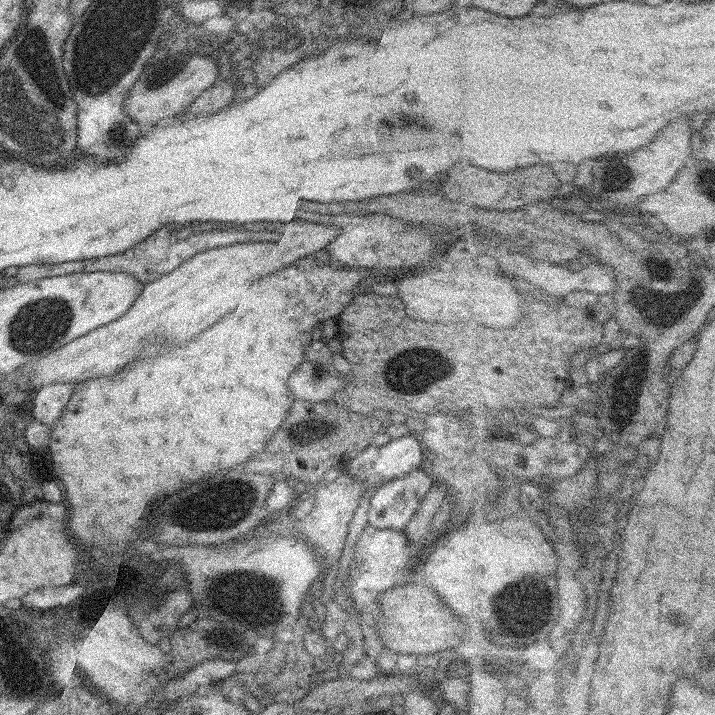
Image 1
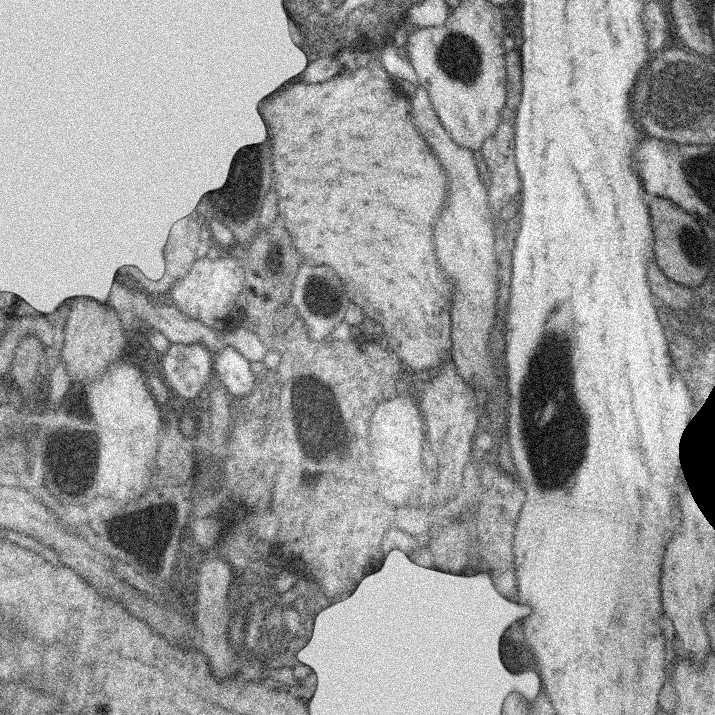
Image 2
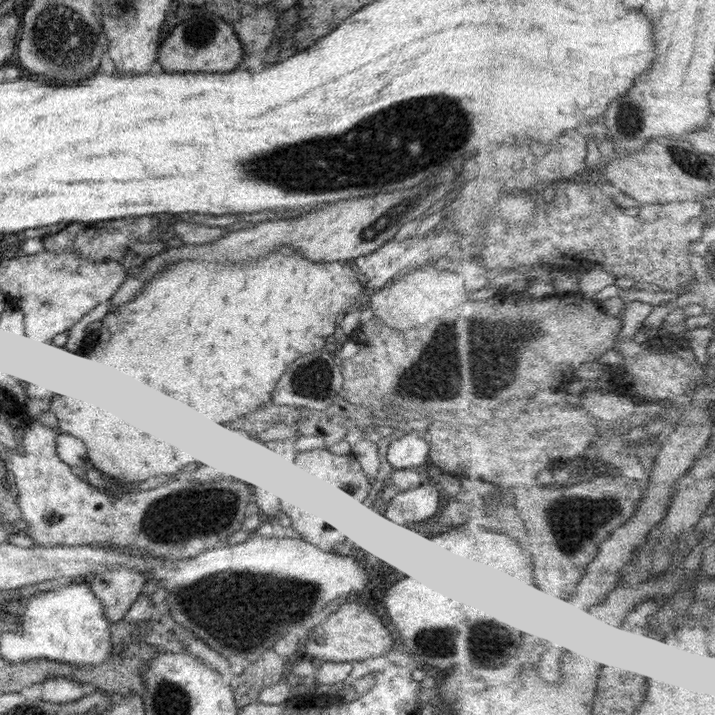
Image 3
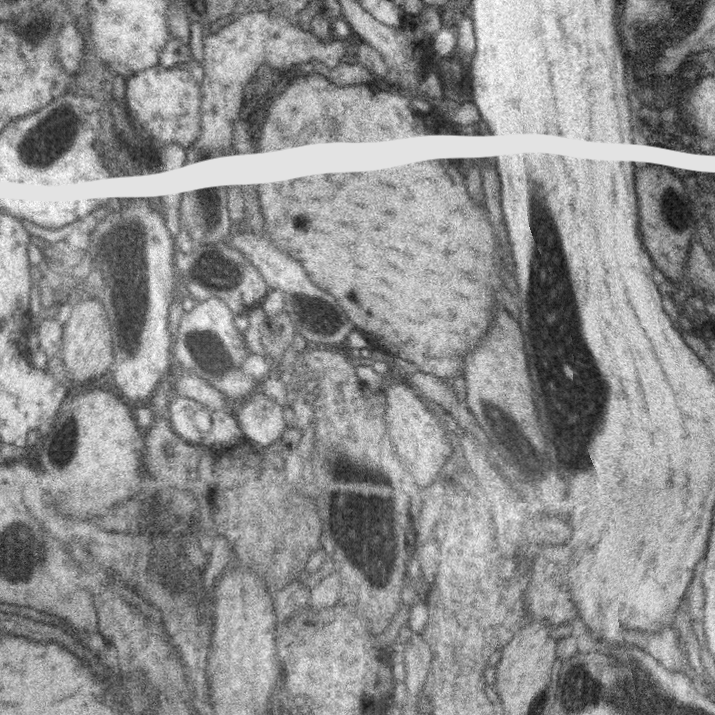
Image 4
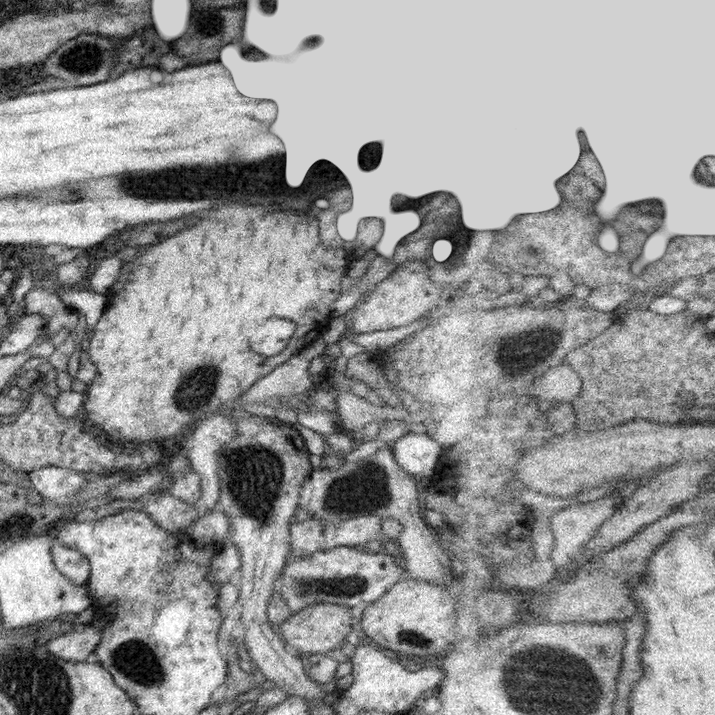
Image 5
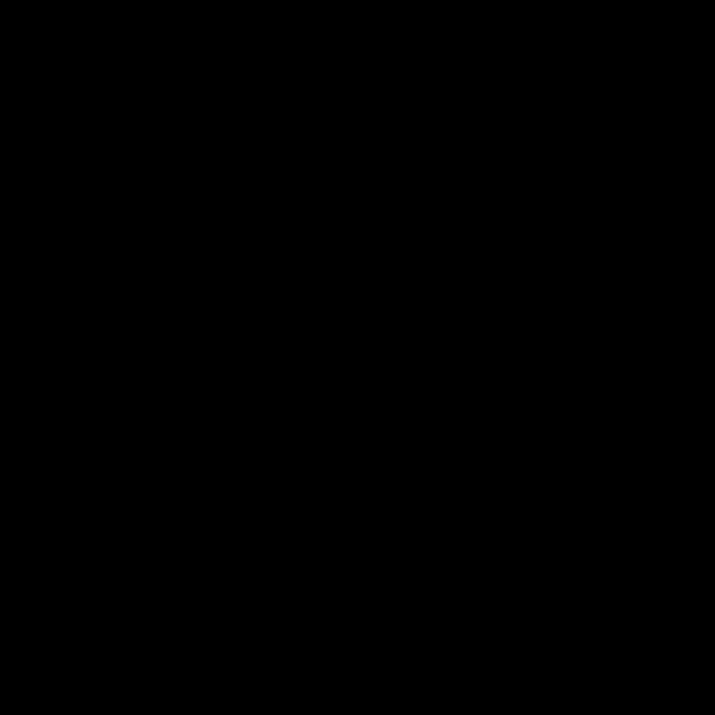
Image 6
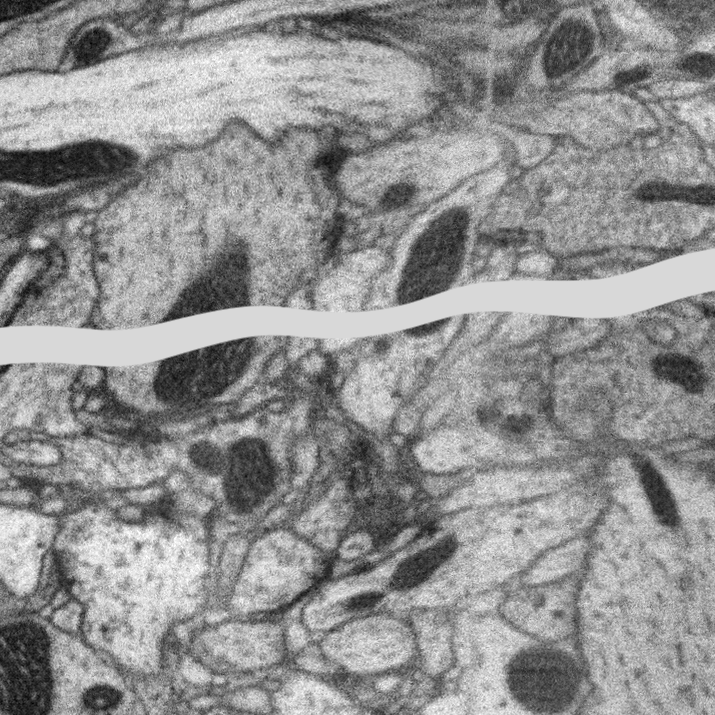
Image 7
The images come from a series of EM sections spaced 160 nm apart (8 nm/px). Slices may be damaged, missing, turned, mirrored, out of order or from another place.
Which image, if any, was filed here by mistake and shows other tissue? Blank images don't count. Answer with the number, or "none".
none

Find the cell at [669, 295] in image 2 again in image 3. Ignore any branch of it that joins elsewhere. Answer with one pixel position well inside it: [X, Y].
[253, 32]

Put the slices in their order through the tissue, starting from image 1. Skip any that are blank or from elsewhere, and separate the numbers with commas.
1, 2, 3, 4, 5, 7

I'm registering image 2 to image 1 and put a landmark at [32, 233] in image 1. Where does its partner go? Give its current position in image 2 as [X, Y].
[554, 63]

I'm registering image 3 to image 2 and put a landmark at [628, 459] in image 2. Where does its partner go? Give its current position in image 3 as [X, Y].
[443, 47]

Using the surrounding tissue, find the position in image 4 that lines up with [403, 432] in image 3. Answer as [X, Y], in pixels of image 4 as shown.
[273, 410]

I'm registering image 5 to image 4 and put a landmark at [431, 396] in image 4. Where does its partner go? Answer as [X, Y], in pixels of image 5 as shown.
[373, 286]

